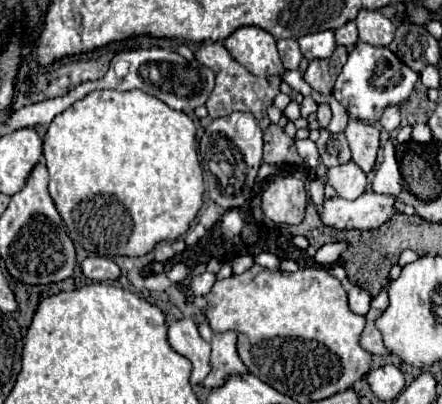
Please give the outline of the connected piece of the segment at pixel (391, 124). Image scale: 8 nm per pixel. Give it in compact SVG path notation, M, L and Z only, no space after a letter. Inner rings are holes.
M389 105L389 107L385 107L385 111L383 111L379 123L381 123L383 129L387 129L387 131L395 131L395 129L399 127L399 123L401 123L399 107L397 107L397 105Z

